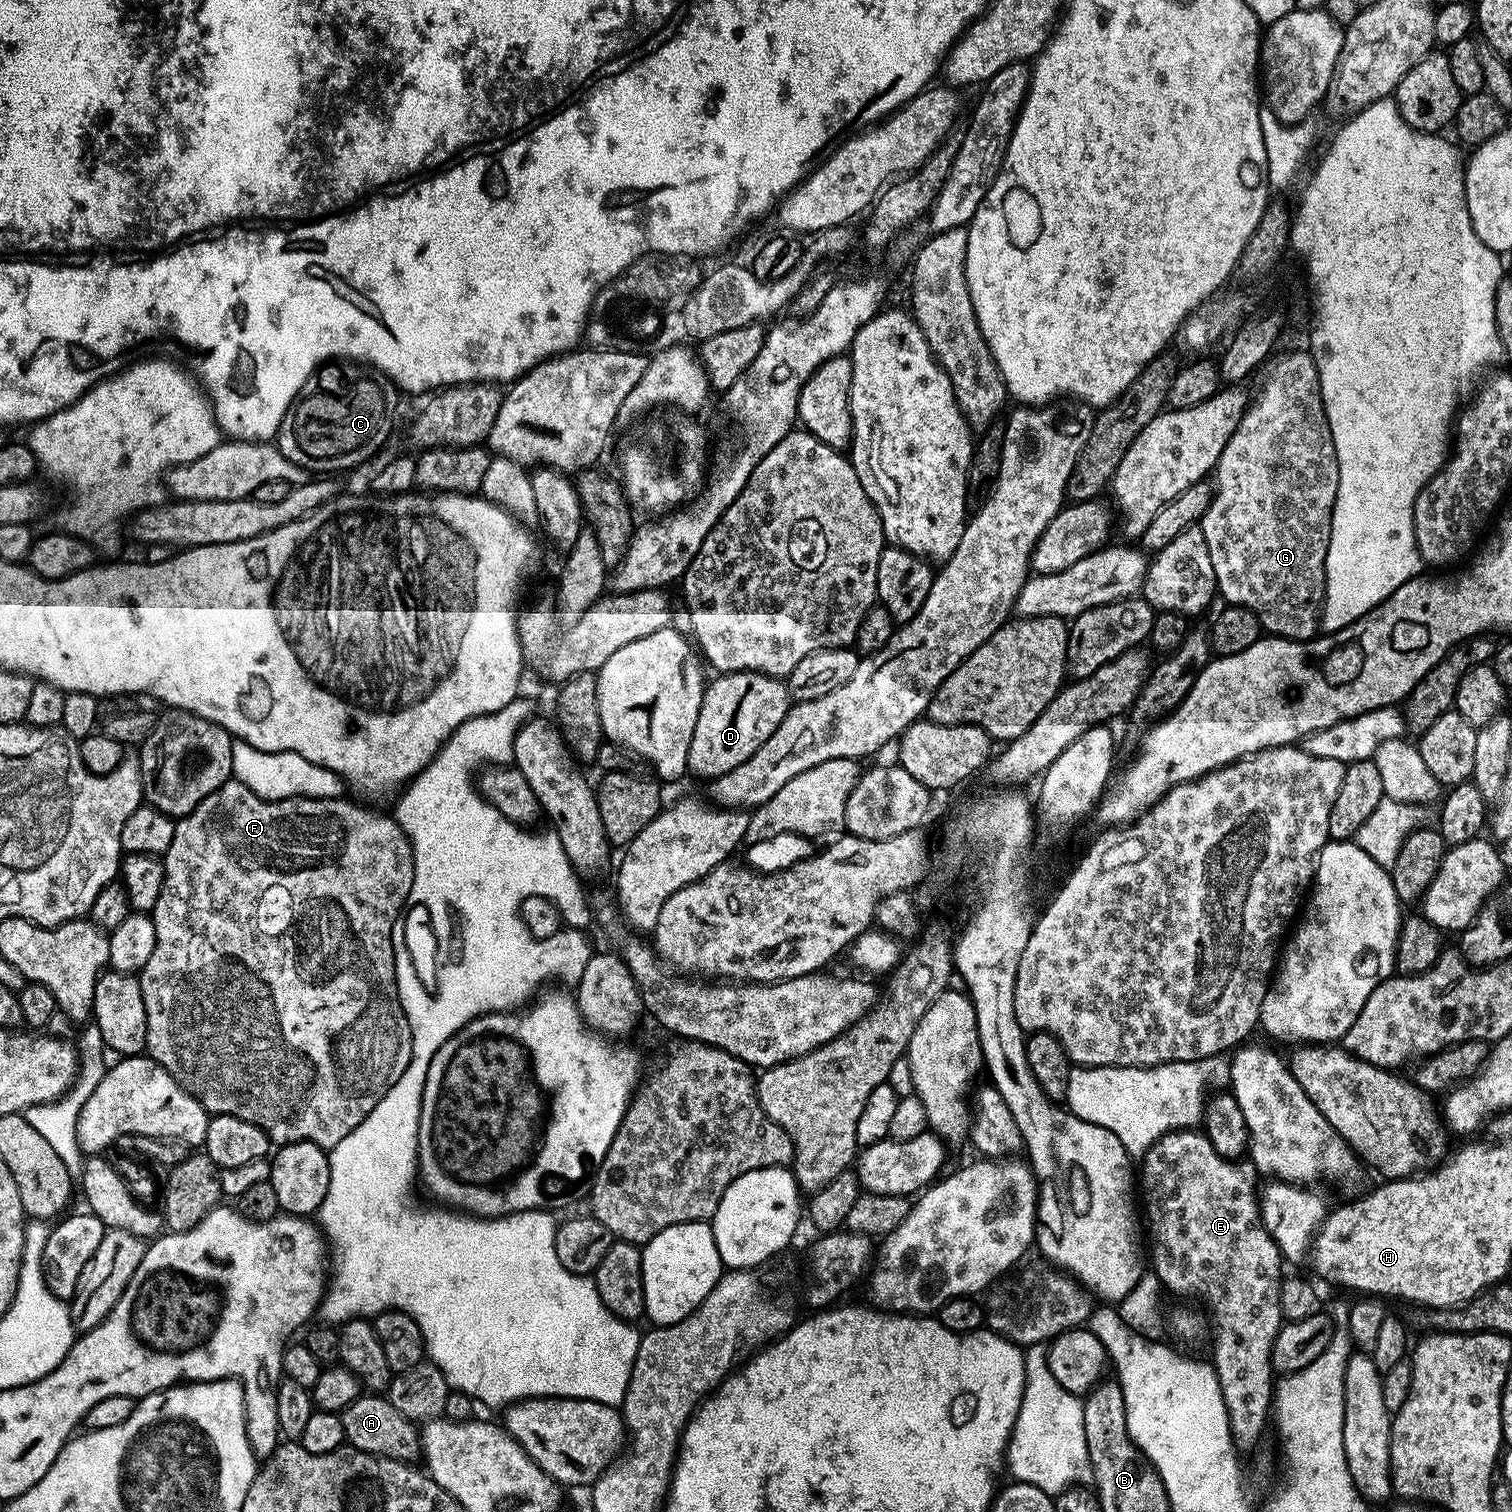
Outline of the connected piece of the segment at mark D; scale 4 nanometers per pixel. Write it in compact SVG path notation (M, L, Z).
M726 672L715 677L717 680L707 685L702 698L702 706L698 710L698 722L694 722L694 738L690 738L690 754L688 755L688 772L701 776L705 782L711 782L717 776L730 774L734 766L742 766L746 758L778 730L782 718L786 718L790 707L788 685L783 679L764 676L761 672Z

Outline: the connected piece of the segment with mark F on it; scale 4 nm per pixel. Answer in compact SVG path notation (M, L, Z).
M230 778L214 794L202 798L198 806L189 814L181 816L176 820L174 830L174 842L170 842L170 850L163 854L164 862L164 885L162 894L158 894L158 902L150 913L154 922L154 954L150 954L150 962L138 974L140 985L142 986L142 1000L146 1002L146 1049L147 1055L153 1060L157 1060L162 1067L169 1072L175 1080L184 1087L212 1116L237 1116L246 1122L254 1122L254 1126L268 1135L269 1141L273 1145L293 1144L294 1142L314 1142L319 1148L330 1150L350 1134L378 1106L378 1102L402 1078L406 1066L410 1066L410 1058L414 1050L412 1041L412 1027L406 1018L406 1014L400 1005L400 995L396 985L396 963L394 962L394 946L392 945L392 931L396 925L396 920L404 908L406 898L410 894L410 886L414 882L414 854L412 853L412 842L408 835L402 830L402 826L391 815L383 816L380 812L375 812L372 808L363 808L360 804L351 804L348 798L337 798L335 800L306 800L297 798L295 800L263 800L258 794L254 794L245 786L241 780Z

